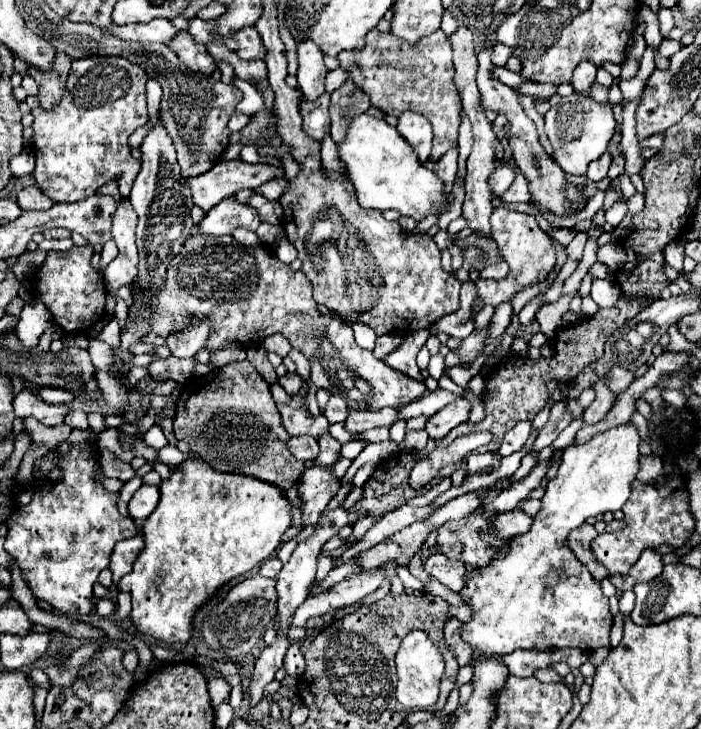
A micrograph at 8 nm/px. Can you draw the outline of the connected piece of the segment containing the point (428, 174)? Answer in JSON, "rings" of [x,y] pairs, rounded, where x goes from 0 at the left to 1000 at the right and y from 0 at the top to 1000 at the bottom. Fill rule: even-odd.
{"rings":[[[512,158],[495,177],[489,199],[484,199],[484,215],[498,232],[498,246],[506,254],[512,281],[521,287],[563,287],[575,298],[586,298],[595,306],[609,295],[632,295],[641,289],[646,265],[638,265],[635,254],[623,240],[595,218],[595,210],[569,180],[546,163]]]}

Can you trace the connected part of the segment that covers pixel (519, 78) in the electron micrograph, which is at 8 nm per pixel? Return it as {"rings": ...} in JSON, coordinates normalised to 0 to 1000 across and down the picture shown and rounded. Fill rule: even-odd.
{"rings":[[[706,92],[703,97],[712,106],[712,111],[720,114],[720,117],[726,117],[726,119],[740,119],[746,114],[755,114],[755,108],[749,108],[743,97],[740,100],[738,97],[726,97],[723,92]]]}

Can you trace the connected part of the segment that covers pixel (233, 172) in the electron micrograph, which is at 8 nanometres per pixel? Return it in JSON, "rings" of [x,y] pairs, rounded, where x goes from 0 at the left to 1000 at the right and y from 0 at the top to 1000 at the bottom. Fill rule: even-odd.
{"rings":[[[332,218],[332,221],[310,221],[295,237],[290,240],[281,240],[281,243],[270,243],[264,246],[272,257],[272,267],[275,267],[275,278],[281,284],[287,284],[290,289],[298,289],[301,284],[307,284],[310,278],[315,278],[318,273],[327,273],[332,270],[338,262],[344,259],[367,259],[369,254],[381,251],[384,246],[389,243],[404,243],[404,235],[389,229],[389,226],[378,226],[378,224],[364,224],[364,226],[355,226],[344,218]]]}

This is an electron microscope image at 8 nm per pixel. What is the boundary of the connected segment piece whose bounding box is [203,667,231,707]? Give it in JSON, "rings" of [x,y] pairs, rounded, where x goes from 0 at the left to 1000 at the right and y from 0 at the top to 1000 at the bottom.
{"rings":[[[290,915],[290,920],[292,920],[292,929],[295,929],[295,934],[298,934],[298,953],[301,953],[301,964],[304,964],[304,970],[310,970],[310,967],[315,967],[324,956],[327,956],[327,940],[324,940],[324,934],[318,931],[318,929],[301,929],[301,915]]]}

